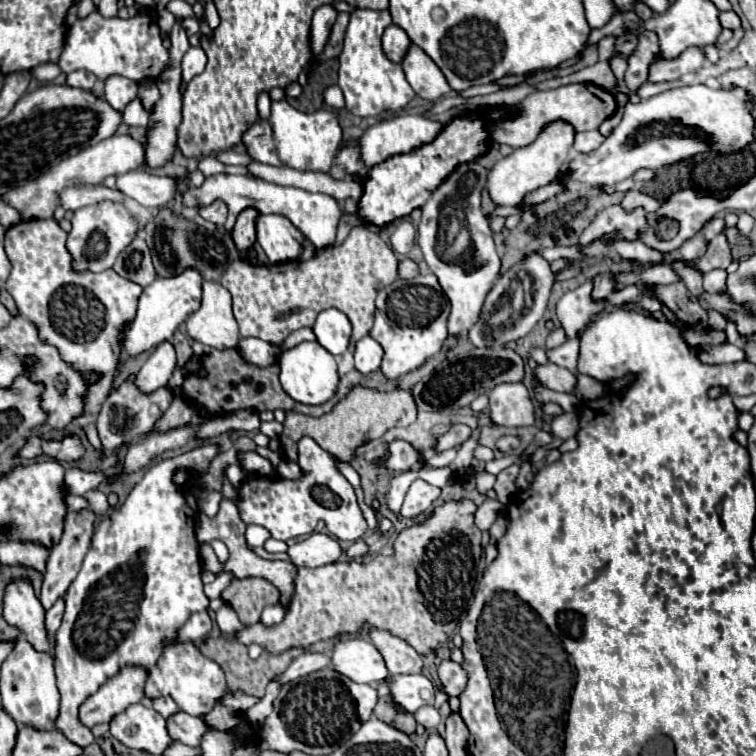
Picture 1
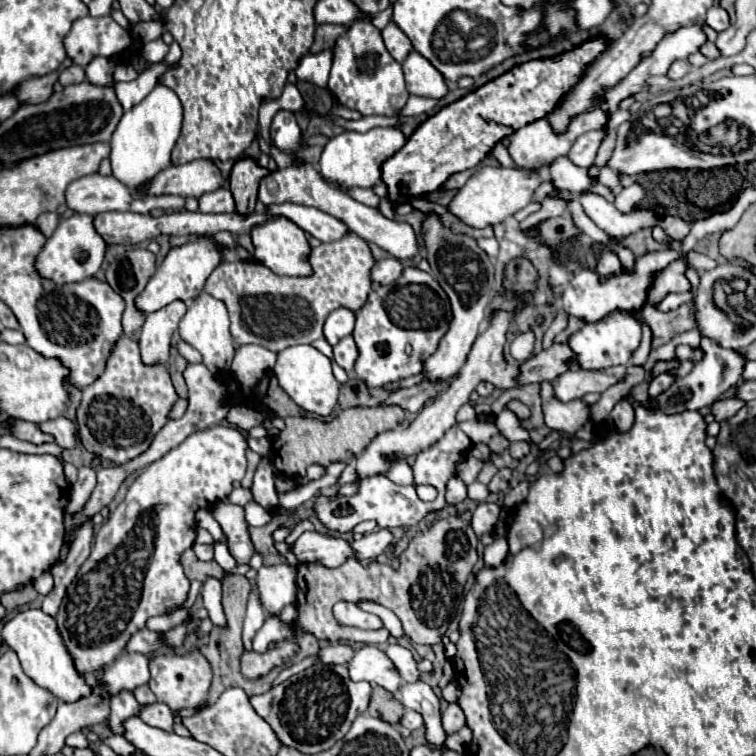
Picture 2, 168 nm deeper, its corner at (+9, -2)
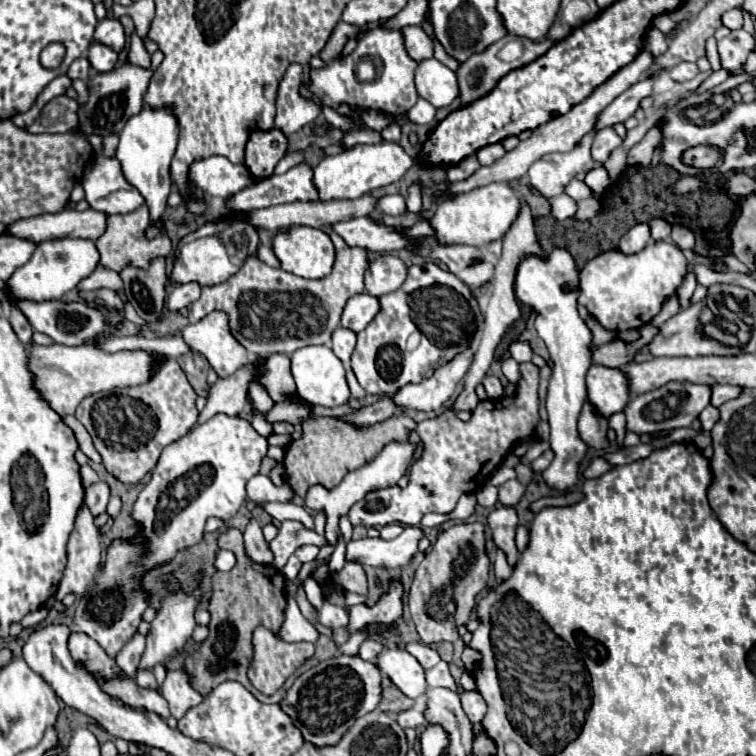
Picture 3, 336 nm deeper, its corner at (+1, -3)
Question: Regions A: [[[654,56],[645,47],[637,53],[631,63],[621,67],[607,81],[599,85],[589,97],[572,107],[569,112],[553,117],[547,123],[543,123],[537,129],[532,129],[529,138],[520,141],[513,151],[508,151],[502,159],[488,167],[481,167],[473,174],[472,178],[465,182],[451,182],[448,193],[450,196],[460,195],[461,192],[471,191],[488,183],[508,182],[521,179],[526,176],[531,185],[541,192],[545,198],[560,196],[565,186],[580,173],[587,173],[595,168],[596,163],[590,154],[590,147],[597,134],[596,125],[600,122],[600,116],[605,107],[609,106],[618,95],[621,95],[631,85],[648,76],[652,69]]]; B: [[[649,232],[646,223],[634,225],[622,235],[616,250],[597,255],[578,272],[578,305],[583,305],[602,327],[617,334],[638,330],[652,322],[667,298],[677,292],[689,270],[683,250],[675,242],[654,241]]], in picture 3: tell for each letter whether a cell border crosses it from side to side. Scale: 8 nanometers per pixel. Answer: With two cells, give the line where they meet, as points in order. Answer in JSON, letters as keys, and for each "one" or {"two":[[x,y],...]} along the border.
{"A":{"two":[[595,128],[589,130],[570,150],[547,152],[541,155],[528,167],[526,175]]},"B":{"two":[[651,240],[633,254],[622,254],[616,249]]}}

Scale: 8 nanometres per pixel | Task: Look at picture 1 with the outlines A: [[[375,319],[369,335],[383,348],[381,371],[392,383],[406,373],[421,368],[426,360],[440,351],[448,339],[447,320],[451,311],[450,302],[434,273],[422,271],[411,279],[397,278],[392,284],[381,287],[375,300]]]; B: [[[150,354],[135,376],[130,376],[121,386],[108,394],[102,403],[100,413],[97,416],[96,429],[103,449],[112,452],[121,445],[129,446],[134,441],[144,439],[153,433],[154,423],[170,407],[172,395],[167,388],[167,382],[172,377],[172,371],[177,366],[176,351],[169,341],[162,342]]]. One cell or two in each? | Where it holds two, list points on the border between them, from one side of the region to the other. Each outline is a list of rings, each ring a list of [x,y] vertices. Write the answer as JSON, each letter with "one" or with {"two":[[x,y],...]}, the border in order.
{"A":"one","B":{"two":[[134,376],[133,383],[143,393],[149,393],[159,387],[166,387]]}}

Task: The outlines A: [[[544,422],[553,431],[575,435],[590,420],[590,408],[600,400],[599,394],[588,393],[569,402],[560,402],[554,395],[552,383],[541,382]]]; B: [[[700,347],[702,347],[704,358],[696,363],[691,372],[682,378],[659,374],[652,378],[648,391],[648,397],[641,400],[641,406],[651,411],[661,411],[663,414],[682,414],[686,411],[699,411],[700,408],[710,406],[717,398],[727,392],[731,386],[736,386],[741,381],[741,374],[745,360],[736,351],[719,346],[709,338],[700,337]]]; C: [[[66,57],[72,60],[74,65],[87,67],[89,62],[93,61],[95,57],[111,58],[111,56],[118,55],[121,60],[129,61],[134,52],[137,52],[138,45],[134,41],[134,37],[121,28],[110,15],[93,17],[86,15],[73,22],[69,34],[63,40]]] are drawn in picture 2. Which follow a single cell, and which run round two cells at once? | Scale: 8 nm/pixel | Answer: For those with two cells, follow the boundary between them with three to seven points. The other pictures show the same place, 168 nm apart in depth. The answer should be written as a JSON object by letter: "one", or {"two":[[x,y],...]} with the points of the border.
{"A":"one","B":{"two":[[676,377],[666,389],[655,397],[649,398]]},"C":"one"}

